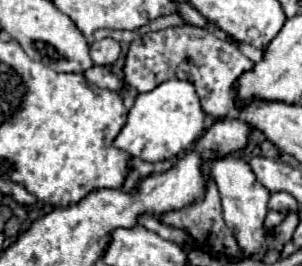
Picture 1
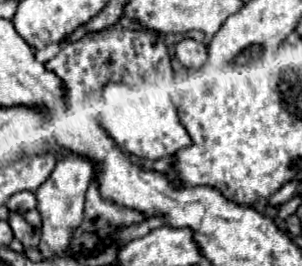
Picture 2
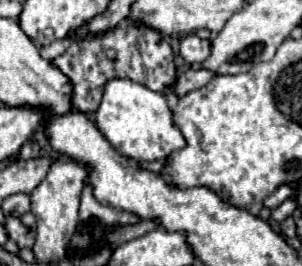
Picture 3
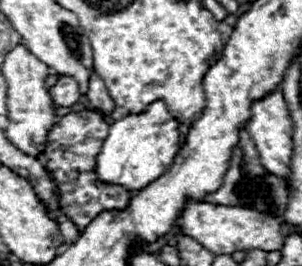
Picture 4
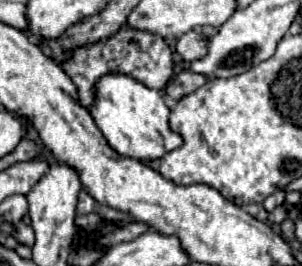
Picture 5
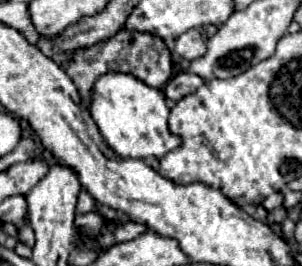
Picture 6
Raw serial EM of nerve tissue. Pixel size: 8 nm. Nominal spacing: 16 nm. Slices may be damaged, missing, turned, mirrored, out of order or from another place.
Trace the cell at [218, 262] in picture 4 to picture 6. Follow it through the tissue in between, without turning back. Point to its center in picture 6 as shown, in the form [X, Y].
[14, 210]

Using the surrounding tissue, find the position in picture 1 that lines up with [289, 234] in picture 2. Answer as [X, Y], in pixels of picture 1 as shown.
[17, 236]

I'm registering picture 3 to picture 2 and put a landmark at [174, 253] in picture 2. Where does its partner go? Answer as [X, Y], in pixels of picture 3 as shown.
[169, 255]

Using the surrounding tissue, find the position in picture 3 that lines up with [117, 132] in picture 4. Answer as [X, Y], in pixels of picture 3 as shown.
[152, 99]

